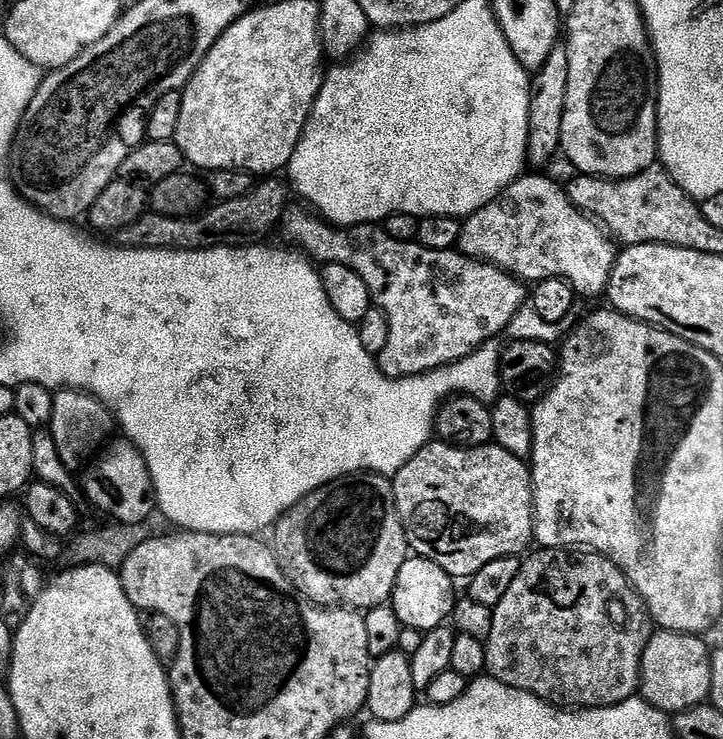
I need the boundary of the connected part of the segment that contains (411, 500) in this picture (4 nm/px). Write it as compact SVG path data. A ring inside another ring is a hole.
M440 442L437 448L423 448L401 472L395 473L394 483L411 551L435 560L453 578L471 578L486 562L520 556L533 547L534 509L529 465L496 442L483 448L462 448L448 442Z

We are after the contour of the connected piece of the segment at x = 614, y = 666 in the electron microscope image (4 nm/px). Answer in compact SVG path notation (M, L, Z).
M545 548L536 551L527 557L529 560L525 559L521 563L518 578L514 578L514 586L510 586L510 590L506 590L506 598L502 598L502 602L498 602L491 613L491 616L493 615L492 641L487 641L486 644L486 664L490 672L492 668L491 675L504 684L534 694L539 700L546 700L549 704L555 704L569 710L609 708L615 704L621 704L623 700L633 699L640 686L640 663L648 641L654 635L654 624L649 617L648 609L640 607L640 603L637 603L632 592L626 588L624 580L621 580L620 574L616 572L615 562L601 552L569 550L567 548Z

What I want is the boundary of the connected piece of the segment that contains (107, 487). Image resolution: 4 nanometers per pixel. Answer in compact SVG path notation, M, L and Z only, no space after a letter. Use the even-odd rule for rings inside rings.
M113 443L103 453L105 456L97 462L96 469L89 474L84 488L88 491L89 498L102 511L109 512L113 516L111 518L113 521L121 524L142 522L146 517L153 515L158 504L154 495L152 472L148 469L148 460L135 443L115 444Z

